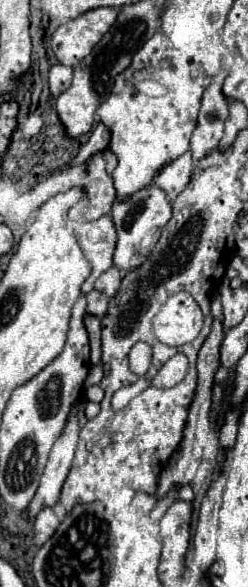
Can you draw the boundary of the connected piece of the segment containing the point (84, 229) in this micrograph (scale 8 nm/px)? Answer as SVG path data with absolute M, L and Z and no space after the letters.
M108 215L76 225L76 241L92 265L90 277L82 285L82 293L94 289L94 281L112 265L112 255L116 249L116 229Z

